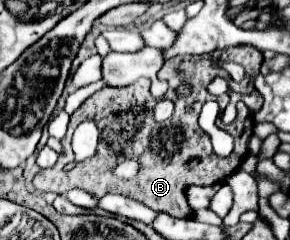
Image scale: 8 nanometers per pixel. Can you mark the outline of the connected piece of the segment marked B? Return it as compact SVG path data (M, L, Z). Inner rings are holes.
M236 45L236 47L226 47L226 49L214 51L214 53L192 55L192 57L178 55L174 59L168 59L166 65L162 67L162 71L158 73L158 79L164 79L170 85L170 91L168 91L166 97L172 95L172 101L174 101L174 115L166 123L158 123L152 117L152 107L154 105L152 105L150 81L148 79L138 79L136 83L132 83L128 87L120 87L120 89L104 87L104 89L96 91L88 101L84 101L84 105L80 109L76 109L72 113L70 123L68 123L68 133L62 139L64 155L58 159L58 163L54 167L44 169L44 171L40 171L34 177L36 189L64 195L70 189L78 187L78 189L84 189L84 191L96 195L96 197L104 197L106 193L118 193L118 195L132 197L132 199L148 205L154 211L168 213L168 215L178 217L178 219L190 219L192 217L192 209L188 207L184 189L190 183L214 185L220 179L232 175L236 169L240 169L240 165L244 163L244 159L248 155L246 145L248 145L252 129L254 129L252 111L242 101L236 105L238 117L236 117L236 121L232 125L224 125L222 119L218 117L216 125L220 129L228 131L234 137L232 155L230 157L218 157L212 151L210 135L204 133L200 129L200 125L198 125L200 109L210 99L210 93L208 93L206 87L216 75L220 75L220 77L224 77L230 83L230 87L234 91L238 91L242 95L252 93L254 91L252 83L254 83L256 75L260 73L260 65L262 65L262 53L258 49L254 49L254 47L250 47L250 45ZM228 61L240 63L246 69L246 75L244 75L244 79L240 83L234 83L226 69L216 67L216 63L228 63ZM180 83L190 83L192 85L192 95L188 99L180 99L174 93L176 85L180 85ZM90 117L96 121L96 125L100 129L98 151L96 151L96 155L92 159L74 163L74 155L72 155L72 149L70 149L72 133L74 133L78 123L82 123L82 121L86 121ZM192 157L200 157L200 165L194 167L194 169L184 169L184 161L188 161ZM124 159L136 159L140 163L140 173L132 181L122 181L122 179L114 177L114 173L112 173L112 169ZM66 163L74 163L72 171L64 171Z

